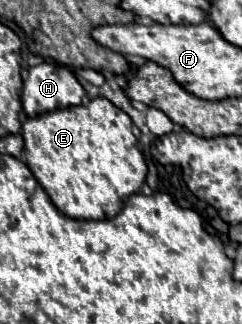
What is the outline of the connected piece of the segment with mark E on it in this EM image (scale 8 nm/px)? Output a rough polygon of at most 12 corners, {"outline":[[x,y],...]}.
{"outline":[[107,98],[29,118],[27,166],[69,218],[115,218],[147,164]]}

